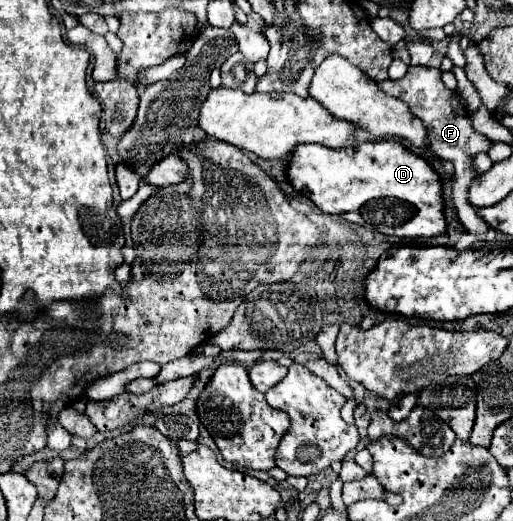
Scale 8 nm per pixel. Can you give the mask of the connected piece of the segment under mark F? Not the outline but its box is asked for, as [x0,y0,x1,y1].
[379,66,493,188]

